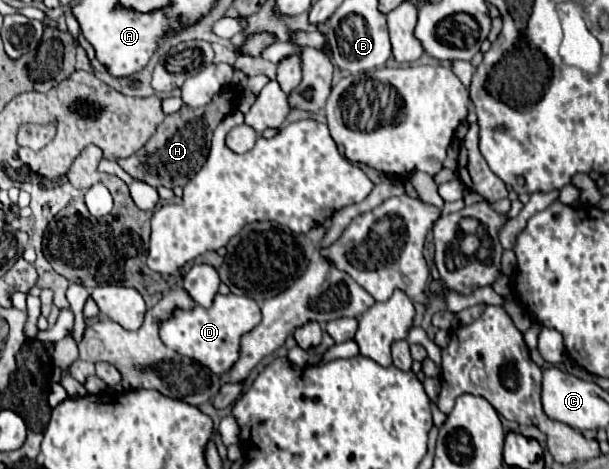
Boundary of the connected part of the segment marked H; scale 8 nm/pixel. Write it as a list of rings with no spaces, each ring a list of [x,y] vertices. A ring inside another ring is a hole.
[[[222,90],[204,108],[184,106],[180,112],[166,116],[164,122],[158,126],[156,134],[146,144],[146,148],[140,150],[138,154],[126,158],[126,160],[118,160],[120,166],[132,178],[142,180],[142,182],[146,182],[146,184],[150,184],[154,188],[158,188],[158,186],[166,186],[166,188],[184,186],[202,168],[202,164],[206,162],[206,156],[208,156],[208,150],[210,150],[212,132],[216,130],[220,120],[232,110],[234,96],[236,94],[232,90]]]

